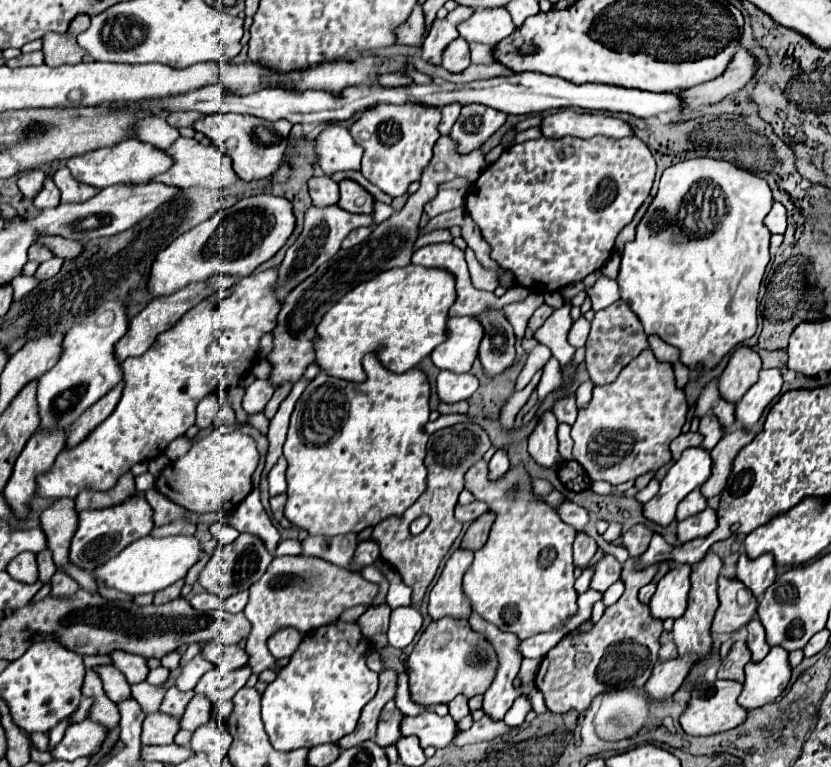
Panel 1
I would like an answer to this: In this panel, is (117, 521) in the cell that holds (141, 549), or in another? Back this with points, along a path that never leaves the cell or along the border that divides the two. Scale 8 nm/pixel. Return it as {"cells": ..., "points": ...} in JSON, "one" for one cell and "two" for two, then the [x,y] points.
{"cells":"two","points":[[92,572],[96,568],[103,566],[103,563],[108,562],[110,558],[117,556],[132,542],[151,535]]}

